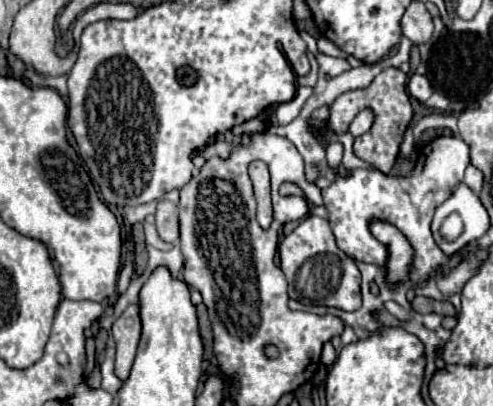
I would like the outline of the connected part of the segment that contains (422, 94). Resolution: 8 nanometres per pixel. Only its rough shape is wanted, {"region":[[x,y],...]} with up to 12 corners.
{"region":[[412,75],[408,93],[420,103],[432,95],[430,81]]}

